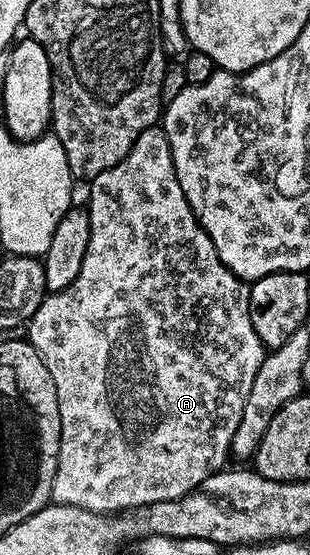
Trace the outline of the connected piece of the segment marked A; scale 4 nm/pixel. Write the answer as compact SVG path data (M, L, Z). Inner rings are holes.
M162 125L145 128L126 156L113 164L113 168L90 179L89 186L91 199L85 203L85 209L91 231L85 264L81 264L81 272L77 272L77 280L73 280L69 288L48 293L44 297L37 312L33 312L26 323L25 338L39 353L45 368L49 368L49 376L53 376L61 412L61 448L51 502L85 508L94 514L118 514L142 510L191 494L209 476L228 465L233 432L237 432L237 424L241 424L241 412L245 412L245 400L249 400L249 388L253 388L257 368L261 368L263 363L265 347L253 328L250 285L225 268L221 256L217 256L217 248L213 248L213 240L209 240L193 208L189 208L189 200L185 200L185 192L181 192L181 184L173 168L173 152Z

